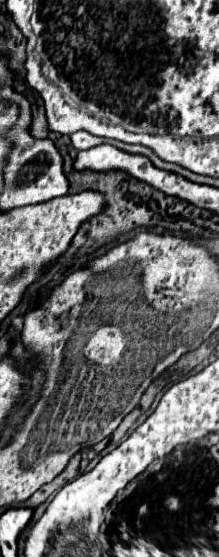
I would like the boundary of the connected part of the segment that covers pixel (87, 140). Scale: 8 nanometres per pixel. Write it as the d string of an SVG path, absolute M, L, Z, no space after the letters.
M77 131L77 133L73 133L71 135L71 145L75 147L75 149L91 149L91 147L95 147L95 145L99 145L99 143L119 143L119 141L115 141L115 139L105 139L105 137L97 137L97 135L91 135L89 131Z

